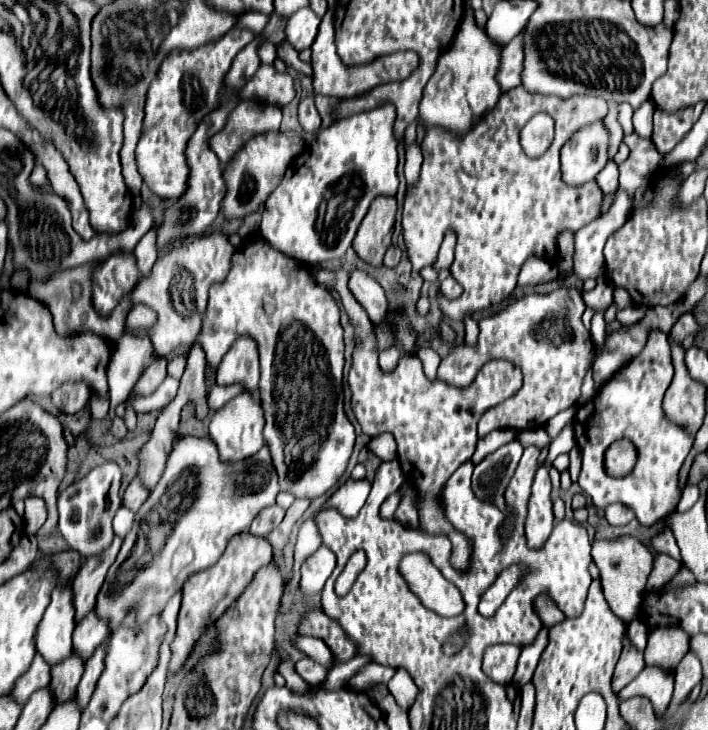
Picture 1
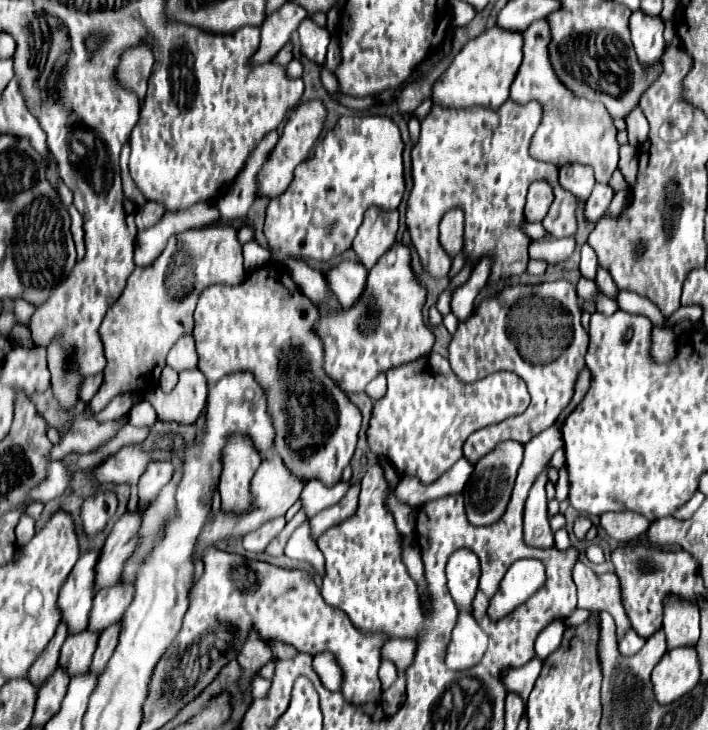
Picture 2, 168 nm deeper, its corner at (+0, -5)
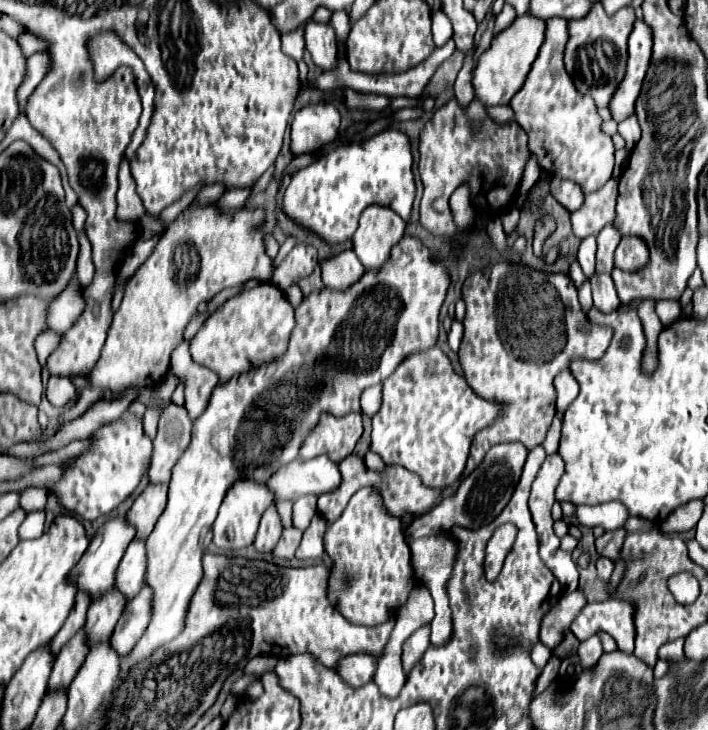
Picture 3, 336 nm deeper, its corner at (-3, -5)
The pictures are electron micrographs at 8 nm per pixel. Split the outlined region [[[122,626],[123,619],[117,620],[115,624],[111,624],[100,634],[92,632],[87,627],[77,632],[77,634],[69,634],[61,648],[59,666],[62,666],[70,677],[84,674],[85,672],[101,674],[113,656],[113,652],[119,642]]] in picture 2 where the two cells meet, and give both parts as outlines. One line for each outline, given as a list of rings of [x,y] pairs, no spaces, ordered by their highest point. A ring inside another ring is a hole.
[[[123,619],[117,620],[115,624],[111,624],[99,634],[97,648],[94,651],[89,672],[95,672],[95,674],[104,672],[119,642],[122,626]]]
[[[87,627],[77,634],[69,634],[61,648],[59,666],[62,666],[70,677],[89,672],[98,639],[99,634]]]

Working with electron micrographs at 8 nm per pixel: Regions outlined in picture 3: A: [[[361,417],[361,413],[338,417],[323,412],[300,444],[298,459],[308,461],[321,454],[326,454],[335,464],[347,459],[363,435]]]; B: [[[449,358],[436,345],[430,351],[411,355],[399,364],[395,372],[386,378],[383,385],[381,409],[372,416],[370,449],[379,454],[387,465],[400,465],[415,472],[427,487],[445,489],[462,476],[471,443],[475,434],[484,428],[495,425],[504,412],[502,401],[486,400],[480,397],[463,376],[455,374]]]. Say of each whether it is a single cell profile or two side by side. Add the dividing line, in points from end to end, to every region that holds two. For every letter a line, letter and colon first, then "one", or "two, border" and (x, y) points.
A: one
B: one

